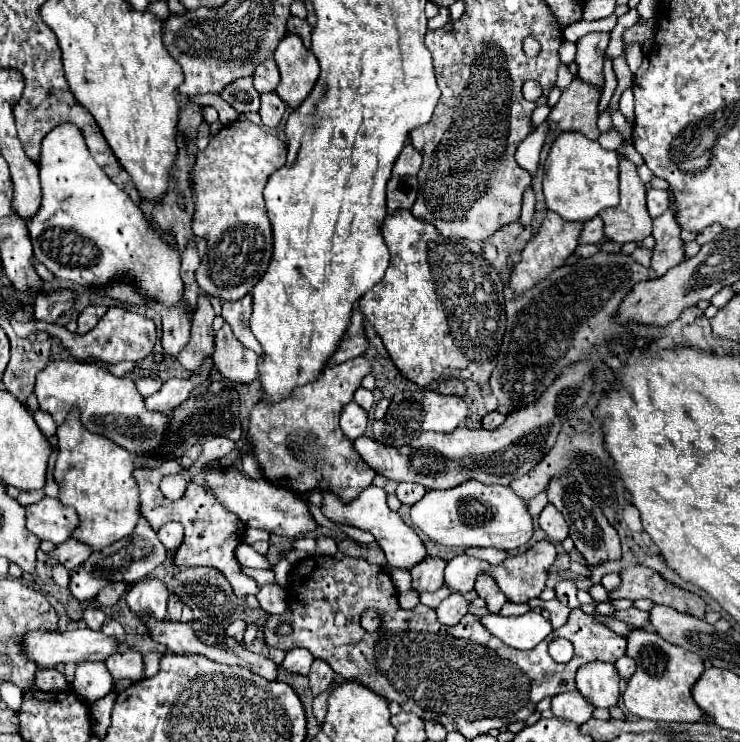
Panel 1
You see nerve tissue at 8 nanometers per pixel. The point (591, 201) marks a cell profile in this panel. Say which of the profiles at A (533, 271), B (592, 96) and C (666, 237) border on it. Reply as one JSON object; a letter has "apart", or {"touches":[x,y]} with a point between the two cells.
{"A":{"touches":[565,219]},"B":{"touches":[577,131]},"C":"apart"}

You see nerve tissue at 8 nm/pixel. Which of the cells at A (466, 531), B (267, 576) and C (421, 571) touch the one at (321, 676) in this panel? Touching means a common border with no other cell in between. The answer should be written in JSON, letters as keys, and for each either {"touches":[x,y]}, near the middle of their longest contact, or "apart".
{"A":"apart","B":"apart","C":"apart"}

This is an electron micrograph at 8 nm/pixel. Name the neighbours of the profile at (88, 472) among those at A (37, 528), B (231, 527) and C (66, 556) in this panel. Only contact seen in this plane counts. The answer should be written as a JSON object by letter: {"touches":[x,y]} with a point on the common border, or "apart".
{"A":{"touches":[74,509]},"B":{"touches":[139,504]},"C":{"touches":[84,542]}}

